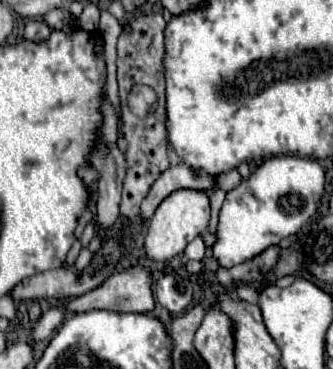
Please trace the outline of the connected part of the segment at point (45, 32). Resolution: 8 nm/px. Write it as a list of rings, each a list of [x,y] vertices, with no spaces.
[[[35,18],[25,24],[25,38],[27,40],[35,40],[35,42],[45,40],[49,36],[49,32],[51,32],[51,28],[47,26],[47,22],[43,18]]]

